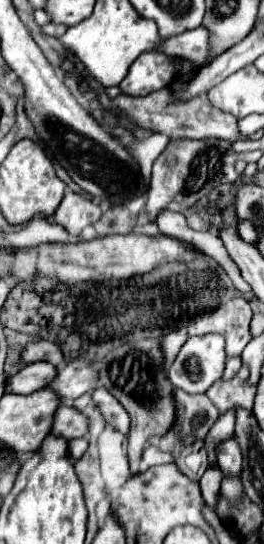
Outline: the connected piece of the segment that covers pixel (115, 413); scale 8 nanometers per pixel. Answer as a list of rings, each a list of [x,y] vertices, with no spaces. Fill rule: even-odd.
[[[98,387],[98,389],[92,393],[92,397],[94,397],[96,405],[100,407],[106,423],[112,425],[112,427],[116,427],[118,431],[122,431],[122,433],[126,435],[128,429],[130,429],[130,417],[128,417],[128,413],[126,413],[126,409],[114,399],[114,395],[112,395],[108,389]]]

